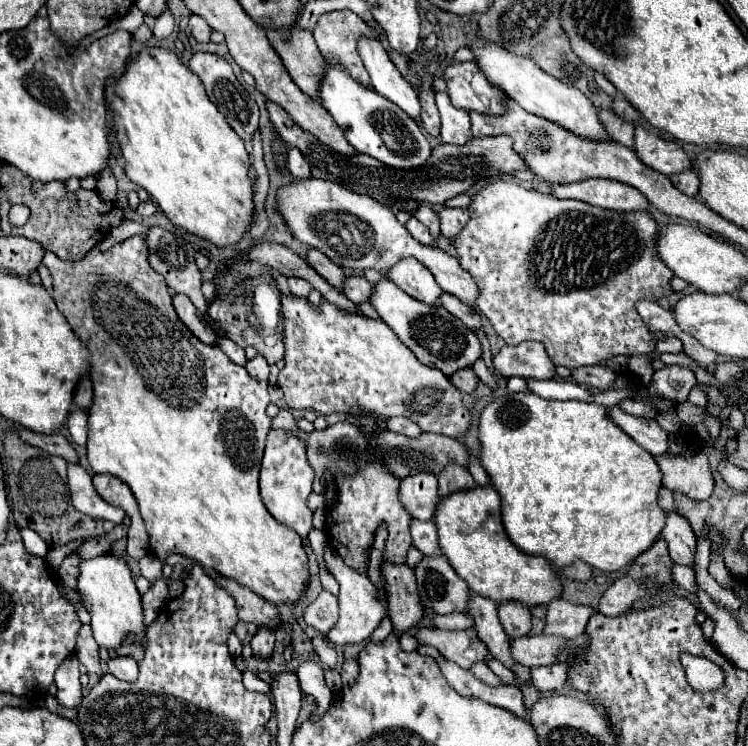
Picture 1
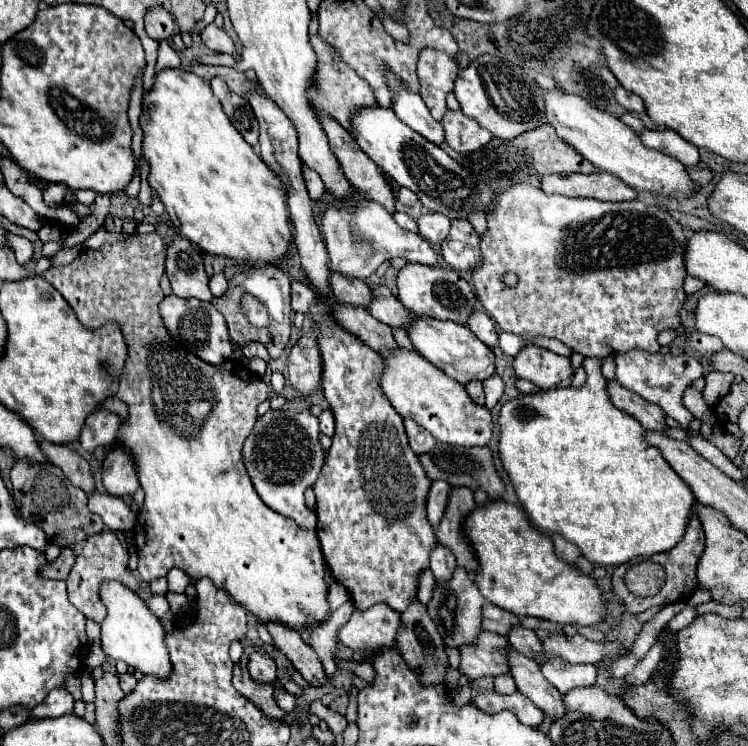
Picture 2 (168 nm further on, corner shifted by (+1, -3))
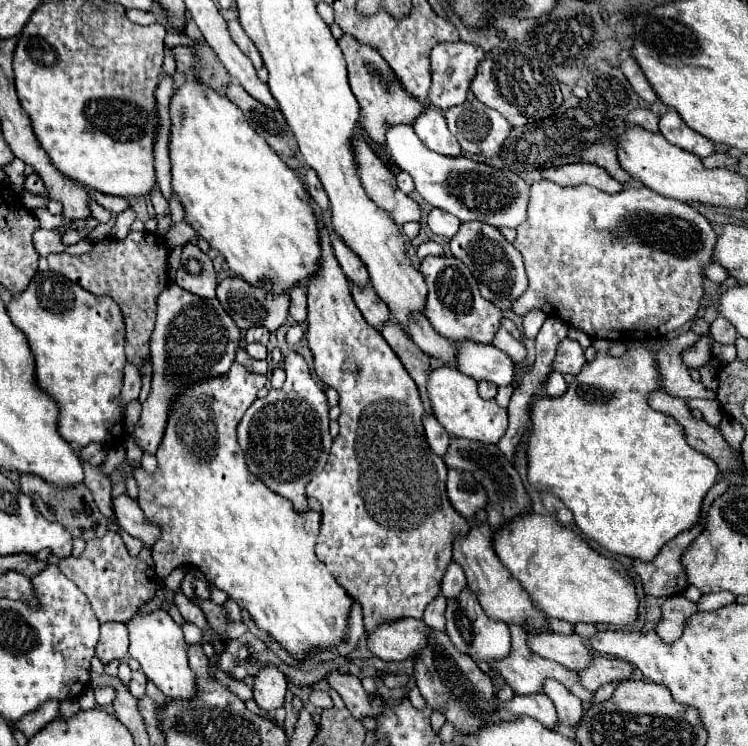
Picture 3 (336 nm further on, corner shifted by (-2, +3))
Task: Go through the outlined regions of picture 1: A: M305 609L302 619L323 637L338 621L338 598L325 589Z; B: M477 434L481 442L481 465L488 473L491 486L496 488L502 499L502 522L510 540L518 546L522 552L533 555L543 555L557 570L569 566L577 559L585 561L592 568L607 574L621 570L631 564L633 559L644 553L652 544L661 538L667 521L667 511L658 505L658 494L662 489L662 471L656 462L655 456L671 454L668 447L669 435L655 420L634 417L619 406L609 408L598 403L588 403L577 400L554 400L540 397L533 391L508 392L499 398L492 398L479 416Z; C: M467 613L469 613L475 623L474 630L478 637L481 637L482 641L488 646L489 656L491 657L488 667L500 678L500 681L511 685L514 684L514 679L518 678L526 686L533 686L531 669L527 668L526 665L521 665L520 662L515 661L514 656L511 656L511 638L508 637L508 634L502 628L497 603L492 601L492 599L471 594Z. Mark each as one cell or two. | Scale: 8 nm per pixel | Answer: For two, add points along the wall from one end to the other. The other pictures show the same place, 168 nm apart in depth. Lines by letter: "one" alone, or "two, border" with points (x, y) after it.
A: one
B: two, border (609, 408), (608, 415), (618, 426), (647, 452), (655, 455)
C: two, border (491, 658), (500, 660), (517, 677)

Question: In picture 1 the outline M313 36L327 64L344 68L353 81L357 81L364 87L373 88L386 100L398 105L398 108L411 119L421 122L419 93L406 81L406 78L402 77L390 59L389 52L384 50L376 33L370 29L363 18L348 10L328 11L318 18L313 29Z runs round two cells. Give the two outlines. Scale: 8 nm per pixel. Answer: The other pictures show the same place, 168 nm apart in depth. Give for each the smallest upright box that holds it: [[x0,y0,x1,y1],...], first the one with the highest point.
[[313,10,377,88],[357,38,421,122]]

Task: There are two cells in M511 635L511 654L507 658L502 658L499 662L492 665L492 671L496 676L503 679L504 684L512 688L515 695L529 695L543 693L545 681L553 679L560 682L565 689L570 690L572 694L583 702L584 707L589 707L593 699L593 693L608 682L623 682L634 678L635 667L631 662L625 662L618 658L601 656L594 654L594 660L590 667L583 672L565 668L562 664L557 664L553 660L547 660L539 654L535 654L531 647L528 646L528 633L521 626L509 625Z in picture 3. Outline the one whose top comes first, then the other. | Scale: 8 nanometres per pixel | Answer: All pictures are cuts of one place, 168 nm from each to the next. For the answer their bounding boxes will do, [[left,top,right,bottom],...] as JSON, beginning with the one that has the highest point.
[[492,625,593,707],[579,654,635,692]]

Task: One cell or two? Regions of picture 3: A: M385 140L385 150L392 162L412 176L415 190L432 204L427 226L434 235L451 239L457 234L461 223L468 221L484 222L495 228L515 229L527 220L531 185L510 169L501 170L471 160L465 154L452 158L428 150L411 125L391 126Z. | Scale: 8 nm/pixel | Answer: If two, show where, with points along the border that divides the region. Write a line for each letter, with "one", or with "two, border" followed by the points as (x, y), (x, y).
A: two, border (433, 207), (440, 207), (445, 211), (453, 213), (461, 222)

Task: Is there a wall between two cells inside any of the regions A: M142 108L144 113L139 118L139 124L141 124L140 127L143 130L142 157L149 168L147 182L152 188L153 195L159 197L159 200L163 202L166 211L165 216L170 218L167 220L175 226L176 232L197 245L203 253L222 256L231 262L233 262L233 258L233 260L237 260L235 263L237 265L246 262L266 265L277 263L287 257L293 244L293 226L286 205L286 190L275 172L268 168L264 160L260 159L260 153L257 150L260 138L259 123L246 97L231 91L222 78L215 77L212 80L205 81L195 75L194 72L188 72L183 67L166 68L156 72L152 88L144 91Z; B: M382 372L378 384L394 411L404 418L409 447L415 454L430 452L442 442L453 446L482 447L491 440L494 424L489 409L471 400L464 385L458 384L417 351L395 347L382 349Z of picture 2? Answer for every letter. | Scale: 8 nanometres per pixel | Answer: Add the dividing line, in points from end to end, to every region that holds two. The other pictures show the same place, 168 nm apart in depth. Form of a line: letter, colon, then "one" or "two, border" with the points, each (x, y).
A: two, border (208, 81), (210, 90), (218, 99), (222, 111), (230, 123), (256, 148)
B: two, border (404, 419), (414, 419), (438, 441)

